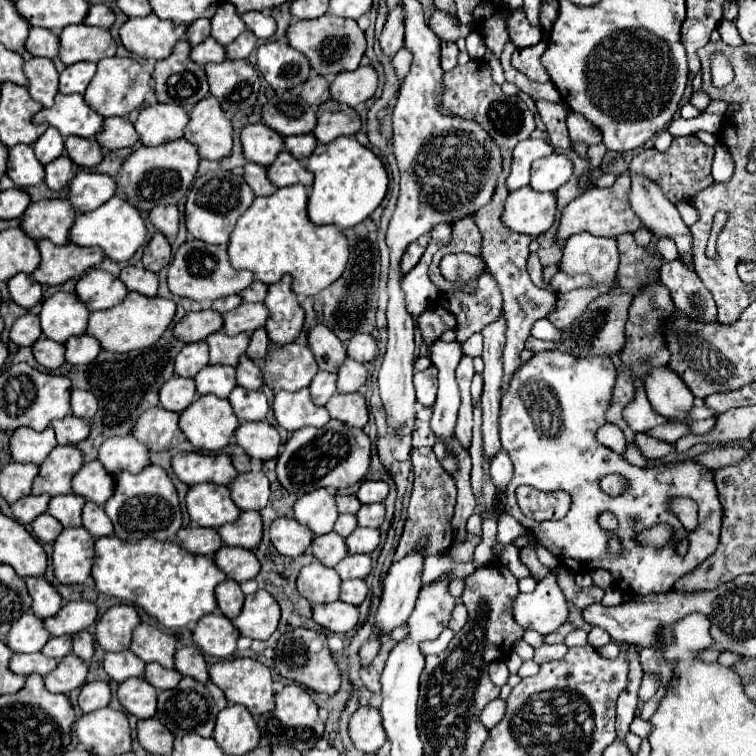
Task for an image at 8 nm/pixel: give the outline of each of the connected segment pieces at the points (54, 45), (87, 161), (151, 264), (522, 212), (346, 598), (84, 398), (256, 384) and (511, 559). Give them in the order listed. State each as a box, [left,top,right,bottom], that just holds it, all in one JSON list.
[[25,27,59,59],[65,137,103,167],[141,233,171,273],[503,185,557,237],[339,581,369,607],[71,389,99,419],[237,355,263,389],[501,545,531,579]]

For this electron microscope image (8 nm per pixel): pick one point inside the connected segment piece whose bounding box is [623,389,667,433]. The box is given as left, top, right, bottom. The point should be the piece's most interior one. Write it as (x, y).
(640, 415)

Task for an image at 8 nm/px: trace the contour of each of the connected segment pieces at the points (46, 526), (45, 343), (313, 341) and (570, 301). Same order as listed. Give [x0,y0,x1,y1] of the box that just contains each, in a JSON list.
[[31,513,63,543],[33,337,65,369],[307,325,347,373],[547,289,599,329]]

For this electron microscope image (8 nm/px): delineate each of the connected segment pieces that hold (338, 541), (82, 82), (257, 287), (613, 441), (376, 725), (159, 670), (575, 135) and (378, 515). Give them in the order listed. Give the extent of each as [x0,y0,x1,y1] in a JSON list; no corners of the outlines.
[[311,531,347,567],[59,63,97,93],[241,281,267,303],[597,423,627,453],[349,705,387,753],[145,663,181,691],[567,111,603,145],[357,503,385,527]]

